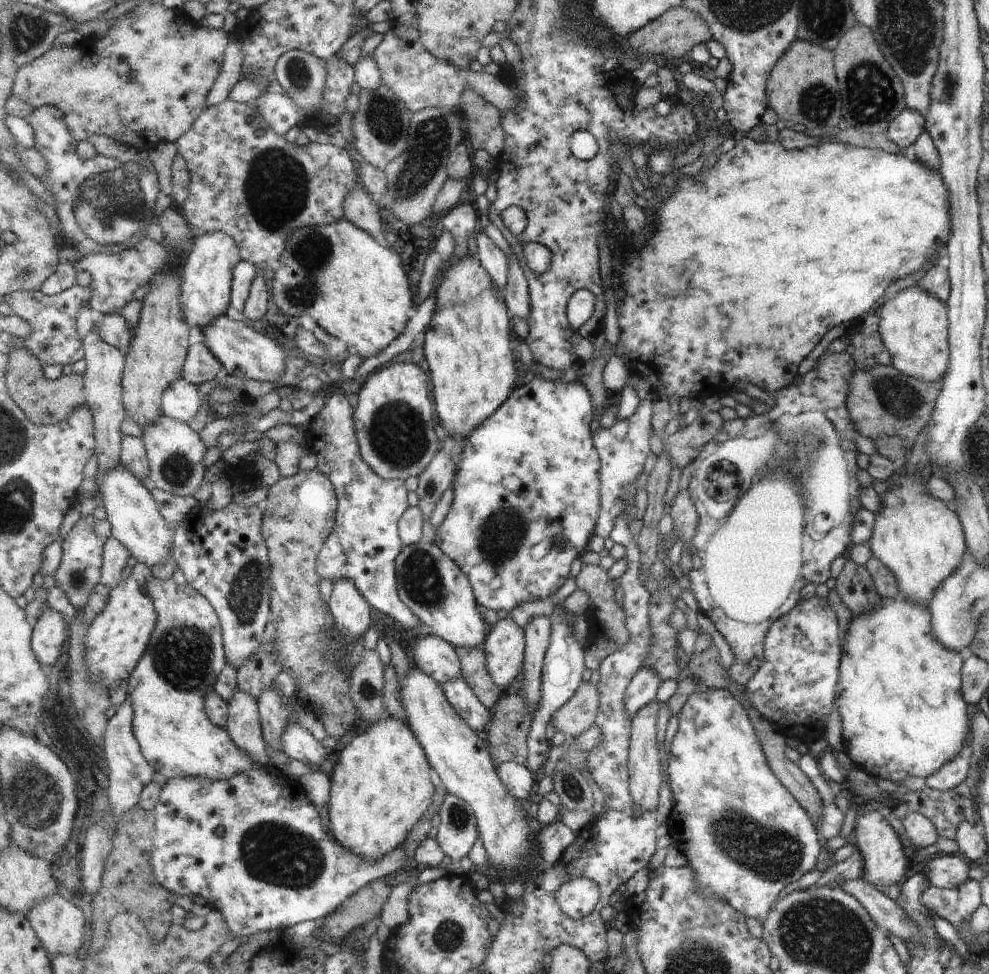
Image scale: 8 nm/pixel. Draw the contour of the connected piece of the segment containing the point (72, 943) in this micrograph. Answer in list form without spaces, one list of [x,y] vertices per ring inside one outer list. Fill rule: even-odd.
[[[65,892],[41,900],[28,918],[51,956],[77,954],[87,940],[85,914],[69,901]]]

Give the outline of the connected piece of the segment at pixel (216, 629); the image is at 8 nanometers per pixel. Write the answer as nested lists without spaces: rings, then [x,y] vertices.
[[[153,578],[148,584],[148,593],[153,598],[153,604],[160,617],[148,649],[145,650],[144,657],[137,664],[127,684],[127,694],[133,700],[134,735],[147,762],[167,780],[193,777],[207,778],[213,782],[225,781],[237,774],[244,774],[247,770],[259,768],[259,764],[253,762],[253,758],[249,758],[249,755],[233,742],[226,728],[215,726],[209,720],[206,710],[205,698],[209,696],[209,692],[213,692],[217,680],[224,673],[225,665],[228,664],[224,628],[221,626],[216,607],[188,581],[176,584],[172,578],[168,581]]]

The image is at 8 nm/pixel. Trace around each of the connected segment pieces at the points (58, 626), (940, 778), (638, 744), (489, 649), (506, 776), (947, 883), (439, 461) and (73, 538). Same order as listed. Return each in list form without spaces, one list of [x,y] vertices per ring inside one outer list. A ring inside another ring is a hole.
[[[45,604],[42,615],[33,622],[32,648],[43,667],[57,664],[61,656],[66,658],[70,631],[62,617],[57,610]]]
[[[967,732],[965,742],[963,742],[959,754],[951,762],[943,764],[939,770],[924,778],[925,785],[933,790],[943,792],[944,790],[953,788],[961,781],[965,781],[969,768],[969,758],[971,758],[971,732]]]
[[[656,701],[644,706],[632,717],[632,741],[629,757],[629,774],[633,798],[637,802],[637,810],[657,810],[659,808],[659,792],[663,786],[663,772],[661,772],[661,758],[657,749],[657,718],[659,709],[664,704]]]
[[[503,615],[493,625],[481,648],[488,660],[489,674],[493,676],[493,682],[504,692],[511,690],[516,685],[517,676],[524,672],[526,651],[526,634],[524,629],[519,627],[510,617]]]
[[[505,762],[505,764],[498,765],[497,772],[515,798],[525,801],[537,790],[538,776],[521,764]]]
[[[942,853],[924,863],[920,871],[927,878],[928,886],[940,889],[951,889],[965,882],[970,864],[960,854]]]
[[[439,451],[433,458],[428,469],[419,476],[416,494],[419,498],[418,507],[424,518],[431,518],[435,512],[437,502],[441,496],[451,489],[456,476],[456,464],[452,462],[450,454]]]
[[[93,515],[83,517],[71,529],[71,532],[61,542],[62,558],[55,572],[55,584],[60,586],[70,598],[73,606],[85,610],[89,596],[94,586],[101,582],[101,570],[104,569],[104,546],[106,539],[95,534],[93,526],[99,519]]]

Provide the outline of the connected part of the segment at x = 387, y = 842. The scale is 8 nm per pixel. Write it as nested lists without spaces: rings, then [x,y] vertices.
[[[390,715],[364,732],[334,758],[332,791],[328,802],[329,830],[345,846],[369,862],[387,856],[402,847],[409,833],[430,810],[436,786],[432,764],[412,727]]]

